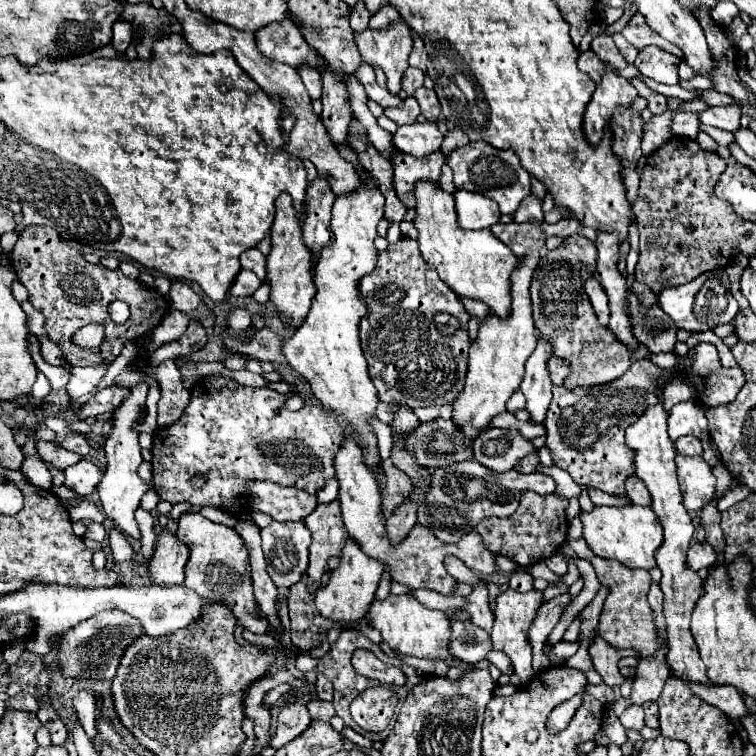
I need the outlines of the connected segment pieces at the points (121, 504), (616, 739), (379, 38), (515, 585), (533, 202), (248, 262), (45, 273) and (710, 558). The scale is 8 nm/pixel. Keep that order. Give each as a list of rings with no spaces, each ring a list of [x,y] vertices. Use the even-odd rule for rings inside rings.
[[[145,382],[133,386],[131,394],[125,398],[123,406],[113,414],[113,430],[107,436],[107,442],[105,442],[107,470],[105,470],[105,476],[103,476],[101,484],[97,486],[99,500],[101,500],[105,516],[113,522],[113,526],[117,530],[121,530],[131,540],[141,540],[139,524],[135,520],[135,510],[139,508],[139,502],[141,502],[143,494],[153,490],[153,484],[143,480],[143,478],[139,478],[139,474],[137,474],[137,468],[141,466],[143,458],[141,458],[141,446],[139,446],[139,438],[137,438],[139,434],[131,430],[133,422],[139,420],[139,408],[145,404],[147,390],[149,390],[149,386]]]
[[[611,716],[611,718],[605,720],[603,730],[605,730],[605,736],[609,738],[609,742],[613,742],[613,744],[617,744],[617,746],[623,746],[623,744],[627,742],[625,728],[621,726],[621,722],[619,722],[615,716]]]
[[[407,24],[387,26],[387,30],[361,30],[355,32],[361,58],[371,64],[379,64],[387,76],[387,90],[397,94],[401,90],[403,70],[409,68],[407,58],[413,50],[411,28]]]
[[[519,568],[513,572],[513,576],[509,580],[509,588],[519,590],[519,592],[527,592],[533,588],[533,582],[535,582],[535,578],[525,568]]]
[[[535,196],[525,198],[525,202],[519,206],[519,210],[513,214],[513,222],[541,222],[543,212],[541,212],[541,202]]]
[[[251,248],[247,252],[241,254],[241,266],[255,272],[261,280],[265,280],[266,269],[266,256],[264,256],[257,248]]]
[[[27,226],[13,252],[11,252],[11,266],[17,272],[19,282],[29,290],[29,302],[45,316],[45,334],[49,340],[53,340],[69,366],[99,366],[103,362],[113,362],[125,342],[135,342],[149,332],[153,332],[157,326],[161,326],[163,318],[171,310],[169,298],[161,296],[157,298],[157,292],[139,280],[131,280],[121,274],[121,270],[109,270],[101,264],[89,264],[79,250],[67,246],[59,238],[59,234],[49,226]],[[113,300],[127,300],[131,308],[131,318],[125,324],[113,324],[107,306]],[[87,324],[103,324],[105,328],[105,340],[97,348],[81,348],[73,342],[73,336],[77,330],[81,330]]]
[[[695,542],[687,552],[687,562],[693,570],[709,568],[715,560],[717,560],[717,554],[713,552],[713,548],[707,542]]]

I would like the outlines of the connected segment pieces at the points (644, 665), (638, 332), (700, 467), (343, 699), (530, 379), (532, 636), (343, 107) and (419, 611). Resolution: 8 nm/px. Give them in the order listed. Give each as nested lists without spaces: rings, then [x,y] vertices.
[[[667,648],[657,650],[653,656],[647,658],[639,658],[637,664],[637,676],[633,680],[633,692],[631,696],[625,700],[621,697],[611,706],[611,712],[619,717],[631,704],[645,704],[645,702],[653,702],[661,696],[663,684],[669,678],[671,670],[665,662],[665,654]]]
[[[627,276],[627,312],[629,312],[631,328],[637,342],[645,344],[651,352],[671,352],[673,344],[677,342],[675,322],[671,322],[671,318],[663,314],[657,302],[643,308],[643,302],[631,290],[633,282],[635,278]]]
[[[677,454],[675,462],[683,492],[683,506],[687,512],[699,512],[705,504],[711,502],[715,492],[715,476],[711,472],[711,466],[701,456],[689,458]]]
[[[357,628],[343,630],[343,632],[339,634],[337,642],[335,642],[335,644],[331,644],[329,652],[327,652],[325,656],[317,658],[317,666],[315,666],[315,670],[317,670],[317,672],[325,674],[325,676],[333,682],[333,692],[335,692],[333,706],[335,706],[335,710],[337,710],[337,716],[341,716],[341,718],[343,718],[345,726],[351,726],[353,730],[357,730],[360,734],[364,731],[359,726],[355,726],[355,722],[353,722],[353,718],[351,718],[351,712],[349,712],[349,706],[351,706],[351,702],[355,700],[355,696],[359,696],[365,688],[378,685],[378,681],[365,678],[365,676],[361,676],[361,674],[357,674],[357,672],[353,670],[353,666],[351,666],[351,656],[353,656],[353,652],[355,652],[357,648],[365,647],[367,644],[371,644],[371,642],[369,642],[369,640],[367,640],[367,638],[365,638]]]
[[[537,336],[537,348],[525,364],[525,378],[521,384],[521,392],[527,398],[527,412],[531,414],[533,422],[543,422],[549,402],[553,398],[551,394],[553,384],[547,368],[549,358],[553,354],[555,354],[555,348],[551,348],[551,342],[545,342],[545,338]]]
[[[561,594],[561,596],[555,596],[553,600],[545,602],[539,610],[537,610],[537,618],[535,622],[531,624],[527,636],[529,636],[529,642],[533,646],[533,668],[539,672],[543,668],[549,666],[549,660],[547,656],[543,654],[543,642],[545,638],[549,636],[549,632],[557,626],[557,622],[563,618],[561,614],[565,612],[565,608],[571,604],[573,596],[571,594]]]
[[[331,72],[323,74],[323,124],[331,142],[339,148],[347,142],[347,124],[351,120],[351,106],[347,100],[345,86],[331,76]]]
[[[389,594],[387,600],[375,602],[369,608],[369,622],[371,622],[373,628],[377,628],[381,632],[383,640],[391,646],[391,650],[395,654],[415,656],[415,658],[423,658],[423,660],[441,660],[447,666],[461,668],[461,670],[471,668],[467,662],[459,662],[459,658],[451,656],[449,650],[447,650],[451,624],[445,618],[445,614],[441,610],[427,610],[411,594],[403,594],[403,596]]]

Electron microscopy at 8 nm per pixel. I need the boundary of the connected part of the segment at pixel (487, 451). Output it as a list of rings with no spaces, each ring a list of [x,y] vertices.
[[[489,428],[473,446],[473,458],[495,472],[507,472],[519,464],[527,454],[535,452],[535,446],[523,438],[517,430]]]

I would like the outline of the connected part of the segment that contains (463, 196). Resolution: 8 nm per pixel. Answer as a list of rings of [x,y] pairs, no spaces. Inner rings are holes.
[[[467,190],[455,192],[455,212],[457,222],[463,228],[489,228],[499,220],[499,208],[491,198],[471,194]]]

